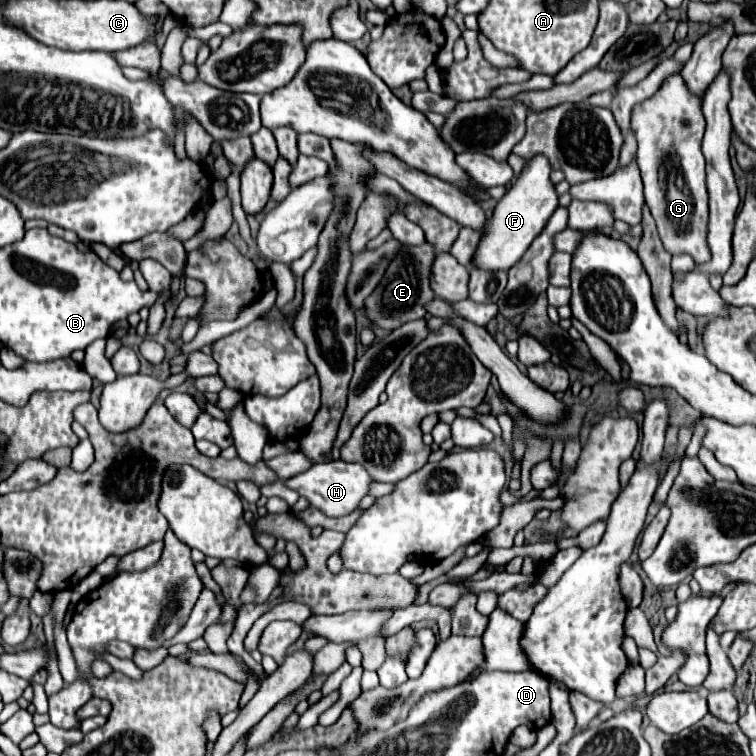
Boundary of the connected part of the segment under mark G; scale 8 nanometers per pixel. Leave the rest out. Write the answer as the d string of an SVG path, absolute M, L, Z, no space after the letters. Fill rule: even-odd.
M680 74L670 76L664 86L646 102L638 104L632 112L632 128L636 132L638 140L638 166L642 172L644 180L644 196L646 204L656 220L660 240L664 248L674 256L674 254L688 254L694 258L696 266L704 264L710 260L708 252L708 192L706 192L706 182L704 182L704 154L700 150L702 146L702 134L704 134L704 116L700 108L702 100L688 92L684 80Z

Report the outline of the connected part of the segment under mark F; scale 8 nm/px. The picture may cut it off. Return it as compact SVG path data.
M534 156L528 160L520 176L512 182L510 190L504 194L504 198L496 204L492 218L488 220L488 232L480 238L480 244L476 248L476 256L472 258L472 266L480 270L508 270L532 244L532 240L544 230L544 224L552 216L552 212L558 208L558 194L554 188L554 182L550 180L552 166L548 164L546 156Z

